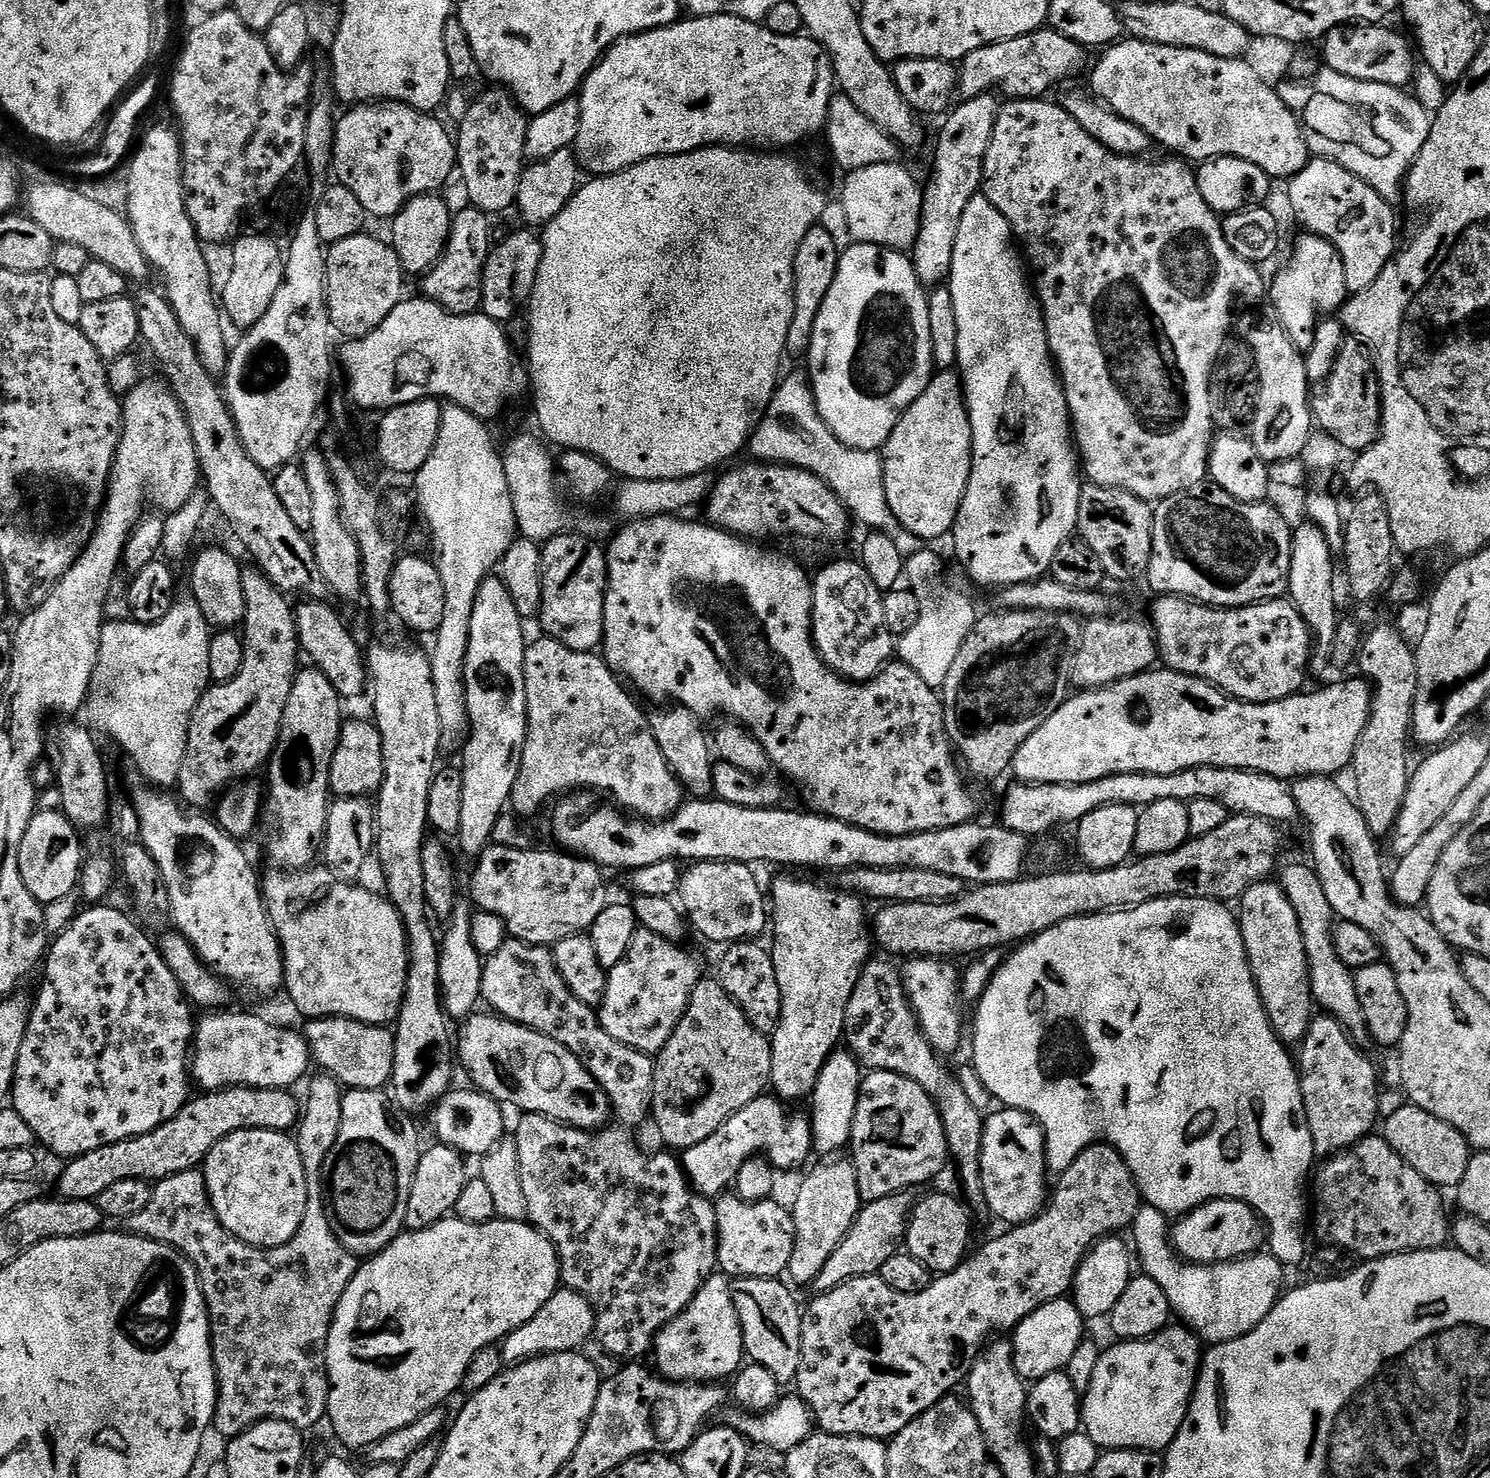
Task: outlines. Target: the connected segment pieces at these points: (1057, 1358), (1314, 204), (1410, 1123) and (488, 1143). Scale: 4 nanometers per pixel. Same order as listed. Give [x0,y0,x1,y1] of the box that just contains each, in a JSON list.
[[1010,1298,1086,1382],[1287,158,1397,293],[1382,1102,1474,1190],[431,1087,505,1158]]

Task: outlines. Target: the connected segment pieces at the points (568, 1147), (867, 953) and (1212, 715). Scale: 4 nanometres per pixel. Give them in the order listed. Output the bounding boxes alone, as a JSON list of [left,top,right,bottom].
[[480,939,718,1362],[770,874,874,1102],[1010,670,1372,784]]

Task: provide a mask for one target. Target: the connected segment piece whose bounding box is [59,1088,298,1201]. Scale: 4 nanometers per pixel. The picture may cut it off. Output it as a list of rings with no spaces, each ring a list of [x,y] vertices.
[[[223,1088],[221,1092],[204,1092],[200,1097],[189,1099],[186,1106],[182,1106],[179,1114],[170,1122],[166,1122],[162,1126],[158,1126],[154,1130],[150,1130],[150,1134],[142,1134],[138,1138],[130,1138],[122,1142],[114,1142],[110,1146],[102,1146],[98,1150],[90,1150],[86,1154],[69,1159],[68,1164],[60,1172],[60,1192],[59,1195],[65,1200],[94,1200],[98,1198],[98,1194],[102,1194],[102,1190],[106,1190],[109,1186],[114,1186],[117,1182],[126,1182],[127,1180],[146,1180],[155,1182],[158,1180],[165,1180],[174,1174],[182,1174],[182,1170],[190,1170],[191,1168],[200,1168],[204,1160],[210,1154],[210,1150],[214,1150],[214,1146],[218,1146],[218,1142],[222,1142],[222,1138],[226,1138],[230,1134],[234,1134],[238,1130],[270,1130],[271,1132],[287,1133],[289,1130],[295,1129],[298,1124],[298,1100],[292,1097],[291,1091],[283,1088]]]

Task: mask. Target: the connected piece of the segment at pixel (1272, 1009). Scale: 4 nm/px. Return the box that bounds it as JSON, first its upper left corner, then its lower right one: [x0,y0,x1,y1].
[1238,879,1314,1045]

